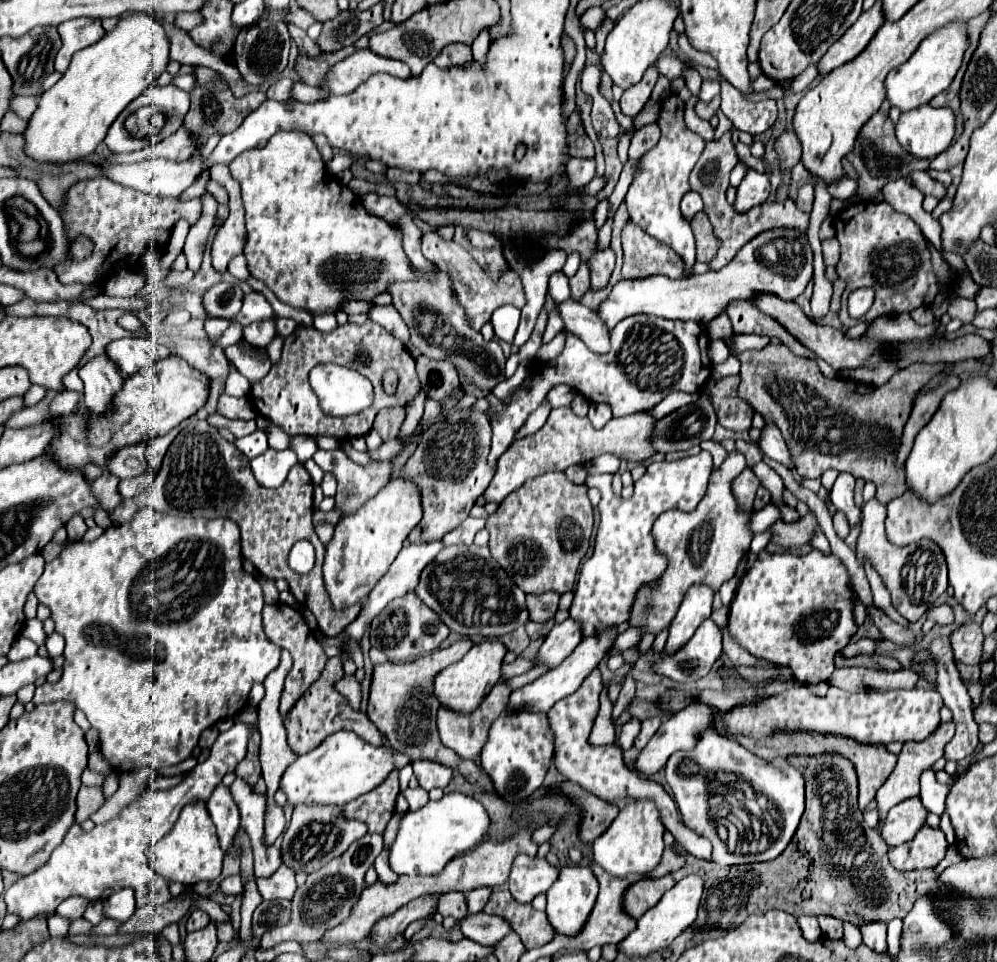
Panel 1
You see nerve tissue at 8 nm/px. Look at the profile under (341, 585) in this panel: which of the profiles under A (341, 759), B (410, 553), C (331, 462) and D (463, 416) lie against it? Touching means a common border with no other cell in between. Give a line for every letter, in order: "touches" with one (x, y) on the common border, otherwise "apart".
A: apart
B: touches (382, 575)
C: touches (365, 502)
D: touches (419, 495)

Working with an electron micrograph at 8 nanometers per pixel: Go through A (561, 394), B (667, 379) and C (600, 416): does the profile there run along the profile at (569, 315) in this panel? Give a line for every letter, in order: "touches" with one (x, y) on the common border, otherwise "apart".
A: apart
B: touches (587, 344)
C: apart

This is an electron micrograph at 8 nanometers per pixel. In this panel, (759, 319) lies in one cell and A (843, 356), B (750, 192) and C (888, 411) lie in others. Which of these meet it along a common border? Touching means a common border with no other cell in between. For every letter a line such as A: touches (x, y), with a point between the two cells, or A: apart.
A: touches (782, 326)
B: apart
C: touches (796, 353)

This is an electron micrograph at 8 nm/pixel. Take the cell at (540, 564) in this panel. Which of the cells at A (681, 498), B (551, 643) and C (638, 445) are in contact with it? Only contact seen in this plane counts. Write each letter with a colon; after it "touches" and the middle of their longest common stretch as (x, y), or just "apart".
A: touches (576, 577)
B: apart
C: touches (529, 480)

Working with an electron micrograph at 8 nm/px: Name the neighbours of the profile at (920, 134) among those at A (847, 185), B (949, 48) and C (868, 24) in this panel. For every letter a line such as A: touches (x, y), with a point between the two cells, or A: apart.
A: apart
B: touches (915, 107)
C: apart

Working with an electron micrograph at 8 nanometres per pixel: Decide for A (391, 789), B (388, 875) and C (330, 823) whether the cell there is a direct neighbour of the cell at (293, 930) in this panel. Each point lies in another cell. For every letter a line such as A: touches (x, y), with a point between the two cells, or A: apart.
A: touches (375, 832)
B: touches (378, 855)
C: touches (353, 842)

